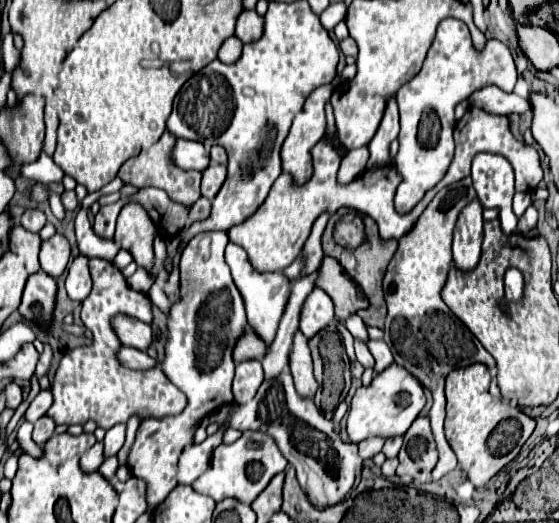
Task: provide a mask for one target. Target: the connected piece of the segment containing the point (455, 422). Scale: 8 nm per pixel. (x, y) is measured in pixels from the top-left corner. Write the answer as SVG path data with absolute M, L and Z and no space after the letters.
M472 364L468 368L460 368L456 372L450 372L450 376L446 378L446 400L448 400L446 422L444 422L446 440L452 446L460 468L466 470L468 480L476 488L486 486L488 480L492 480L508 462L512 462L518 456L522 444L530 438L536 426L536 422L522 412L522 428L506 428L506 436L496 436L496 446L490 446L488 440L494 428L502 420L508 420L512 412L508 412L500 404L500 400L496 400L488 392L488 388L490 388L490 372L484 364Z

